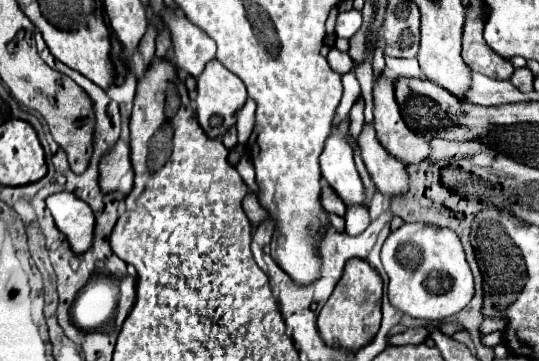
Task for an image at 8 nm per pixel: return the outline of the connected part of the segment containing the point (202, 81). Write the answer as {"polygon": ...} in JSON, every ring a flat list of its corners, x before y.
{"polygon":[[210,60,210,64,204,68,204,72,198,76,198,96,196,96,196,118,198,124,204,128,204,132,210,138,220,138,234,122,236,114,246,102,246,86,244,82,232,74,228,68,224,68,218,60]]}

